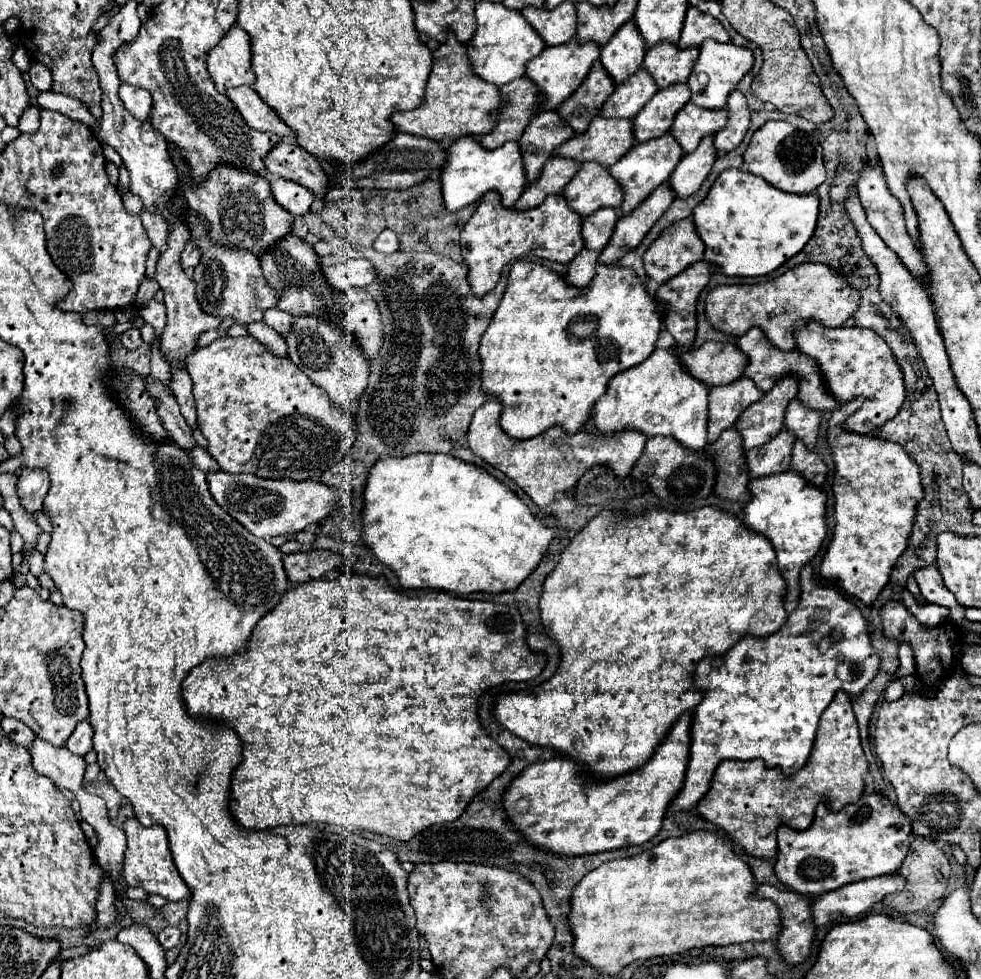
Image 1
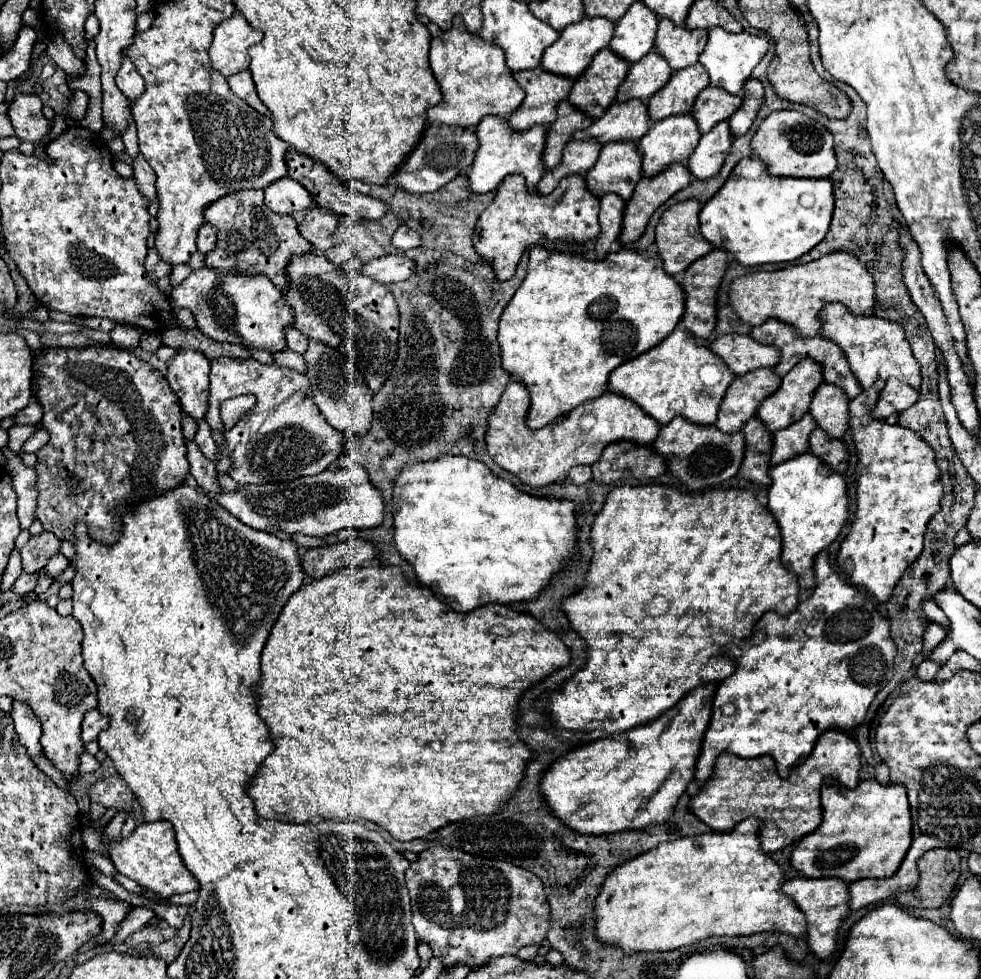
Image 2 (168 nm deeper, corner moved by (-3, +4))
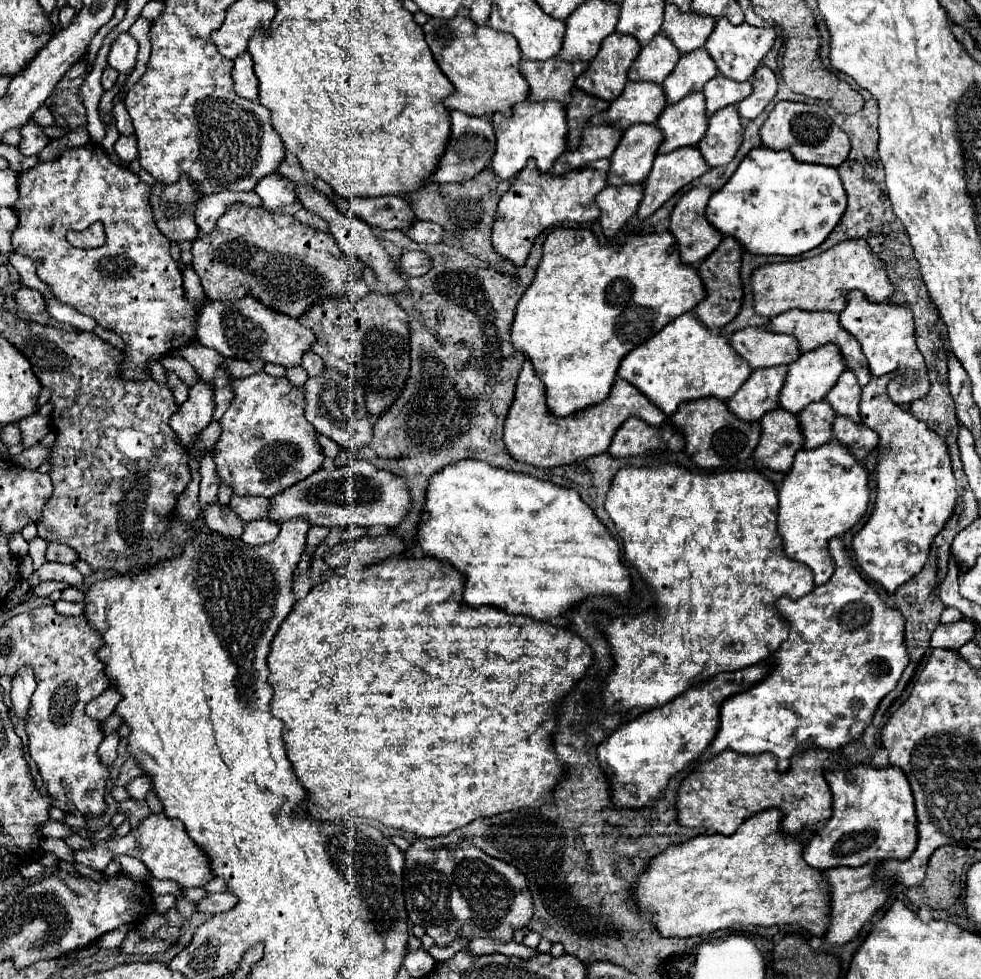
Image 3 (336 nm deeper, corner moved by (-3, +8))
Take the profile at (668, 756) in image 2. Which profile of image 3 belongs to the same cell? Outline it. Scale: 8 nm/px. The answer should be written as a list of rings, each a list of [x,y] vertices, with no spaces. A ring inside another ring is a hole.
[[[760,662],[738,672],[722,672],[682,696],[670,700],[662,708],[652,708],[636,720],[622,724],[610,738],[598,746],[600,766],[614,788],[612,800],[616,806],[642,808],[666,788],[668,780],[698,758],[706,746],[714,740],[720,726],[720,706],[730,696],[750,690],[752,684],[760,682],[770,670],[770,662]]]

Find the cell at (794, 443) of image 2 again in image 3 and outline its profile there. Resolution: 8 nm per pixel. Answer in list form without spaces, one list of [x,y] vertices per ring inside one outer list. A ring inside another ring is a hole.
[[[826,400],[808,404],[798,414],[798,418],[800,418],[800,426],[804,432],[804,440],[806,440],[804,448],[812,450],[812,448],[818,448],[820,444],[826,444],[834,438],[832,424],[834,424],[836,412]]]

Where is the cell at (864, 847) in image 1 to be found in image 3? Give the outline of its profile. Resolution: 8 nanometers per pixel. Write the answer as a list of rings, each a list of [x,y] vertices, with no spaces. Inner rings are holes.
[[[856,764],[840,771],[827,770],[824,775],[834,798],[834,814],[821,827],[822,832],[818,832],[804,848],[804,860],[810,866],[828,870],[838,866],[864,866],[870,860],[906,860],[916,850],[918,822],[914,810],[914,796],[906,776],[902,776],[902,770],[898,766],[874,768],[870,764]]]

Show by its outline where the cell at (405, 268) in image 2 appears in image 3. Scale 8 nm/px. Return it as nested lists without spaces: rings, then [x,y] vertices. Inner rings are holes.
[[[404,252],[400,258],[400,270],[406,276],[422,276],[430,270],[430,256],[426,252]]]

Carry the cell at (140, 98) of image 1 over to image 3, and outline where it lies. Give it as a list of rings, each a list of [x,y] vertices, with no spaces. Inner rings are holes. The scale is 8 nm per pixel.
[[[124,32],[114,40],[108,54],[108,64],[118,72],[130,74],[134,70],[136,56],[138,56],[138,42],[128,32]]]

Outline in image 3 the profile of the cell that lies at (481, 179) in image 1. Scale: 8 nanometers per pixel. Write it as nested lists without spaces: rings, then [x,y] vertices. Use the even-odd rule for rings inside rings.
[[[522,100],[514,106],[512,118],[494,114],[492,122],[496,130],[496,152],[490,160],[490,168],[502,180],[514,178],[526,166],[528,158],[534,158],[538,162],[538,168],[542,172],[548,172],[556,162],[556,158],[566,152],[566,134],[568,134],[566,108],[556,100],[542,100],[542,102]]]

